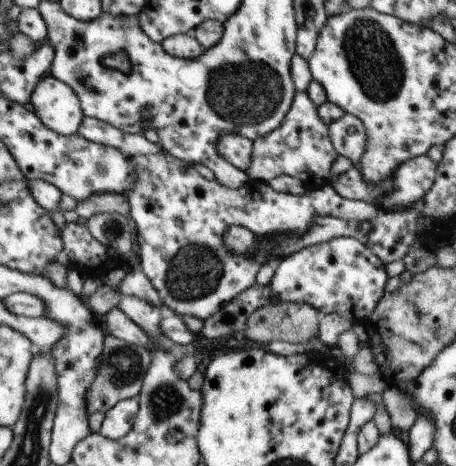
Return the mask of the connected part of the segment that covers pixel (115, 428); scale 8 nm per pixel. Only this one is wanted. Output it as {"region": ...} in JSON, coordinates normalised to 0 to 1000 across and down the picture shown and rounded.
{"region":[[[283,854],[259,863],[230,884],[217,929],[241,944],[259,944],[289,923],[294,901],[305,878],[303,856]]]}

